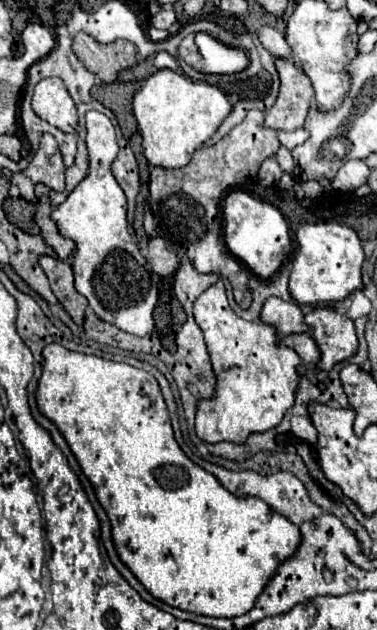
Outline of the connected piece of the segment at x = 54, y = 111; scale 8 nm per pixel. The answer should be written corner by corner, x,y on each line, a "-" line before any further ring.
45,78
35,86
31,100
35,114
63,132
75,132
77,108
61,78

